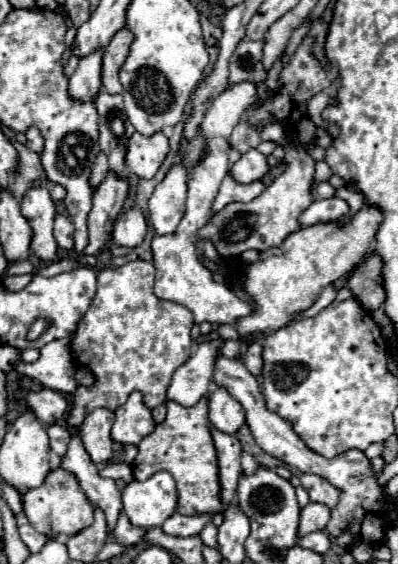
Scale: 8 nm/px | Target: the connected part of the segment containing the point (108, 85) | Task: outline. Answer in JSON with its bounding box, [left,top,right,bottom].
[102,28,134,94]

